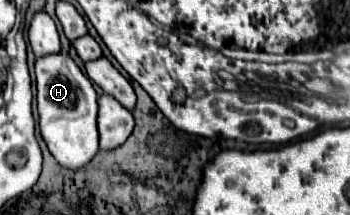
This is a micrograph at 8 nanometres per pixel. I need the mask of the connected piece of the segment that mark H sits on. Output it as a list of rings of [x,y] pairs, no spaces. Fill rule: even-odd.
[[[64,53],[36,59],[36,87],[38,87],[38,115],[40,135],[48,145],[52,157],[66,169],[82,169],[98,153],[98,95],[92,81],[78,69],[78,65]]]

